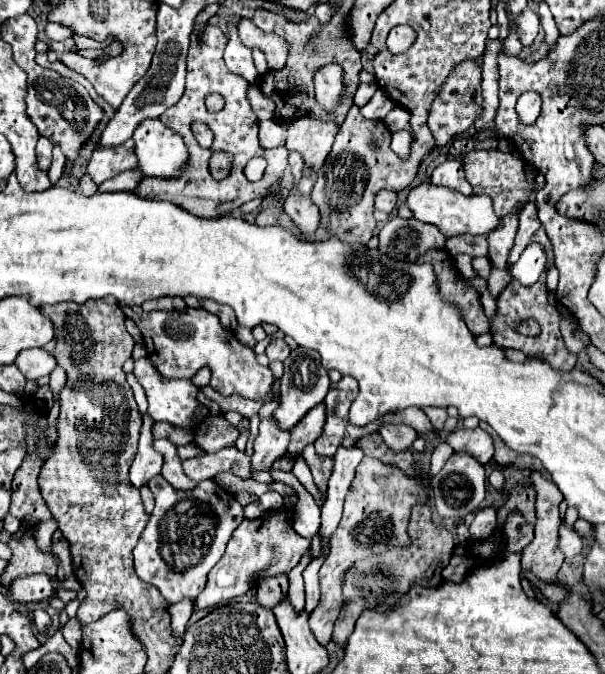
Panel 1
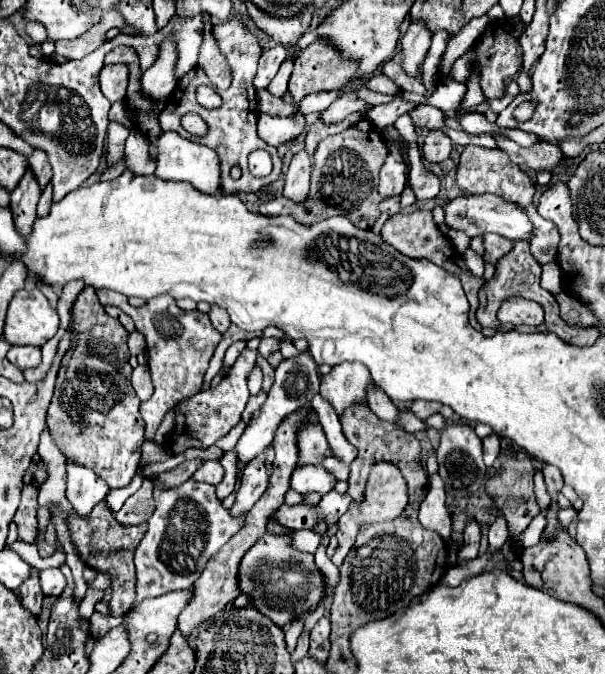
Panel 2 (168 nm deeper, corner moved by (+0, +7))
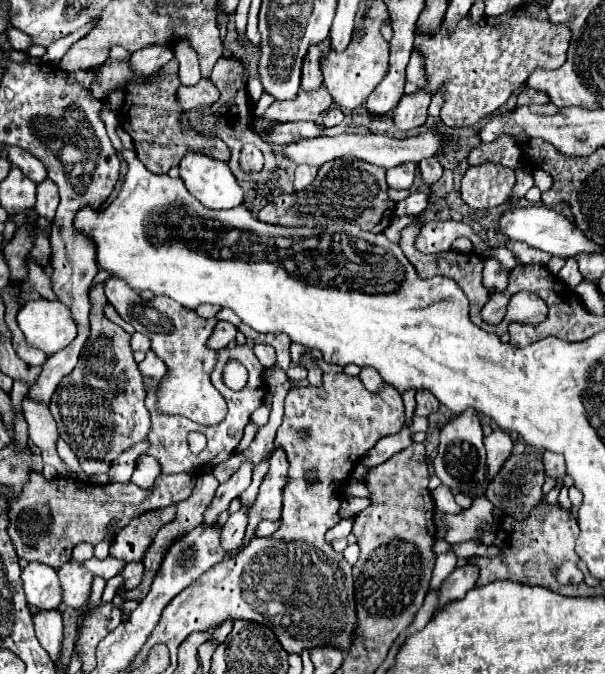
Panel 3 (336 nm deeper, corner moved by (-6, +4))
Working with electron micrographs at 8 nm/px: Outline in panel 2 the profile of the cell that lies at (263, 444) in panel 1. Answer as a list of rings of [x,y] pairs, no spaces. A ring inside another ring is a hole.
[[[260,454],[244,466],[242,484],[240,484],[240,490],[236,492],[236,502],[232,506],[232,514],[248,512],[260,500],[260,496],[266,492],[268,474],[266,474],[266,466],[264,466],[264,458],[266,456]]]

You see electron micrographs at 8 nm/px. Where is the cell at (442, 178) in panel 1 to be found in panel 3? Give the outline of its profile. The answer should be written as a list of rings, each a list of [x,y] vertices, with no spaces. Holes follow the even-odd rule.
[[[414,193],[410,197],[406,197],[404,201],[400,201],[396,205],[396,217],[402,217],[402,215],[420,215],[420,211],[424,211],[428,205],[428,195],[426,193]]]

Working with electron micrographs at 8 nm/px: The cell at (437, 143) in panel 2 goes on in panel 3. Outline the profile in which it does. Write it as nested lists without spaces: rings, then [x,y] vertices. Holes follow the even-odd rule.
[[[434,157],[434,159],[424,159],[420,165],[420,177],[422,177],[422,183],[424,185],[434,185],[440,177],[442,177],[442,165],[440,165],[440,161],[438,161],[438,157]]]

